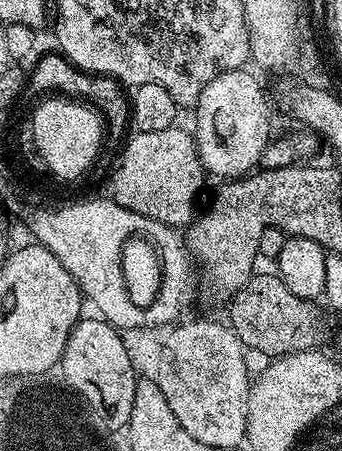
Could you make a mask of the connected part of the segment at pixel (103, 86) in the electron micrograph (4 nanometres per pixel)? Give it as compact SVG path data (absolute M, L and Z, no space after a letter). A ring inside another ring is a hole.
M54 54L36 61L31 76L28 77L27 81L25 80L26 94L40 94L39 96L42 96L44 93L58 93L60 96L90 105L105 124L106 142L108 139L111 143L122 144L128 134L131 121L131 104L124 84L117 79L110 79L108 75L92 75L89 71L75 67L67 59L64 59L62 54ZM42 91L47 92L42 93Z

